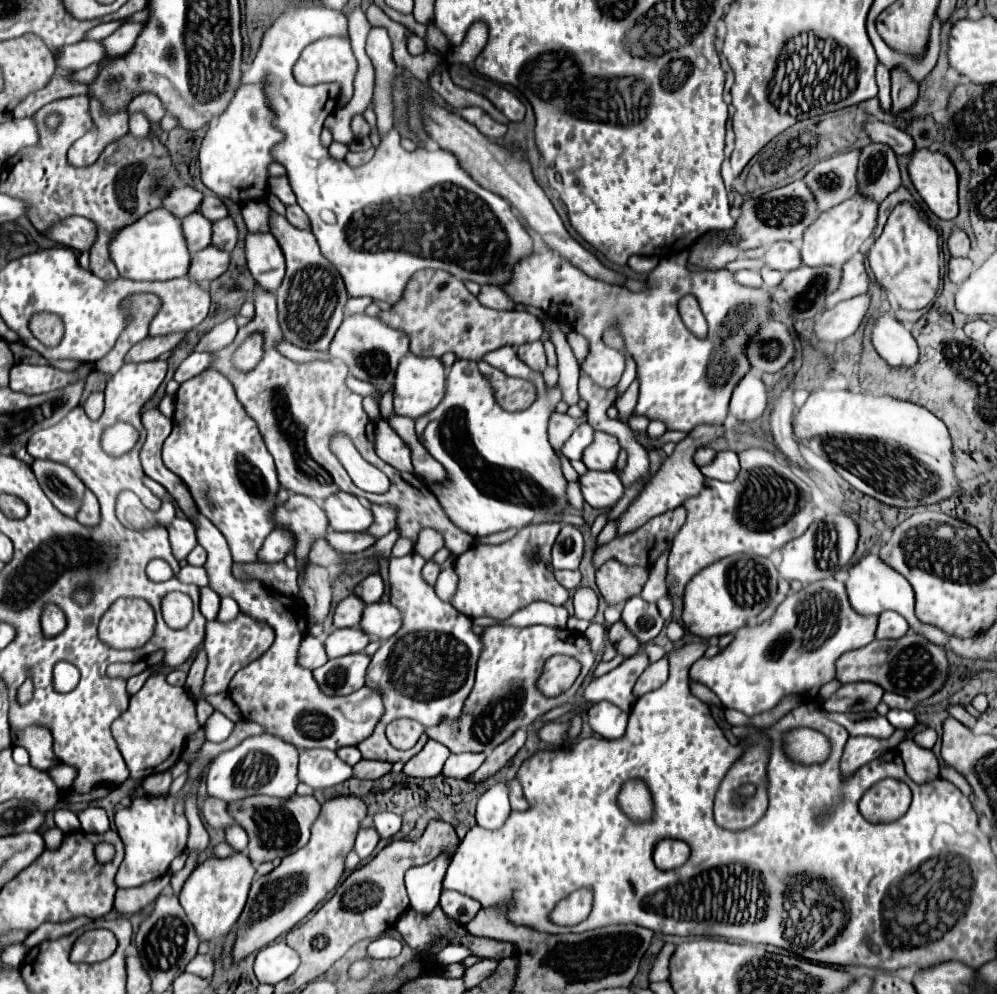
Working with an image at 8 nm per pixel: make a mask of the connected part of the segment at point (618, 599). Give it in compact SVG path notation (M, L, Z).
M607 560L597 570L597 586L611 606L619 606L631 596L641 594L643 586L649 580L649 568L623 566L617 560Z

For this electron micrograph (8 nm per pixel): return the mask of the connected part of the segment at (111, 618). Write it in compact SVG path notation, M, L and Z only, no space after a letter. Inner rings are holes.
M121 598L99 622L99 638L113 648L139 648L153 636L155 612L147 600Z

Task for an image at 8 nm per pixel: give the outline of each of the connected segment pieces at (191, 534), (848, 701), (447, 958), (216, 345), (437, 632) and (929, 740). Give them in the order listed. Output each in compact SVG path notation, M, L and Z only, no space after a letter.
M175 518L167 526L167 530L169 530L169 542L173 548L173 556L177 560L183 560L197 546L195 526L187 518Z
M853 682L843 684L829 700L823 702L823 710L827 712L873 712L881 702L881 690L873 682Z
M449 944L449 946L445 946L445 948L437 954L437 960L439 960L441 964L453 964L453 962L463 962L467 956L471 956L471 952L469 952L467 946Z
M237 316L225 320L225 322L221 322L221 324L217 324L213 330L209 330L209 332L199 340L199 344L195 346L195 350L197 350L197 352L217 352L217 350L225 348L227 344L231 344L233 338L235 338L235 334L237 334L237 328L239 328L235 320L237 320Z
M417 552L403 558L391 558L389 584L391 604L403 614L403 626L397 636L391 636L375 652L369 664L367 686L379 688L385 704L385 714L375 732L357 748L365 760L407 762L419 753L429 737L423 733L411 750L397 750L385 736L385 726L399 718L417 720L423 726L437 726L443 718L457 718L463 702L469 696L475 680L475 666L481 654L481 638L473 632L469 618L457 612L449 602L443 602L431 584L421 576L425 560Z
M927 728L917 733L913 740L915 740L919 746L931 750L931 748L935 746L935 742L937 742L937 732L935 732L933 728Z

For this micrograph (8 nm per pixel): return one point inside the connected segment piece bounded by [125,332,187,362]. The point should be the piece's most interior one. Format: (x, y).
(151, 348)

